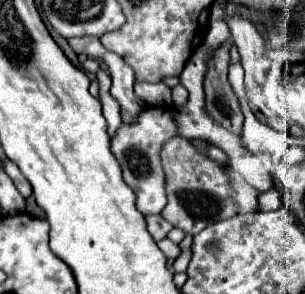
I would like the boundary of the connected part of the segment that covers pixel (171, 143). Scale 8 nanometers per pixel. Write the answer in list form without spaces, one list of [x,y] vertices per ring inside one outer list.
[[[173,137],[163,143],[161,149],[161,167],[165,171],[165,193],[167,205],[161,211],[161,217],[173,227],[183,229],[189,235],[197,235],[201,229],[237,215],[233,209],[233,199],[229,193],[229,181],[225,181],[223,165],[201,155],[187,139]]]

